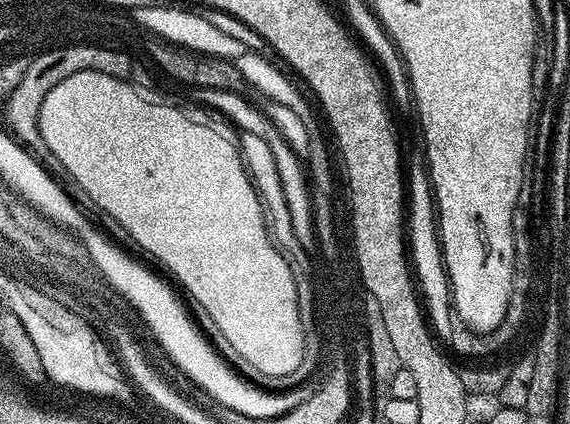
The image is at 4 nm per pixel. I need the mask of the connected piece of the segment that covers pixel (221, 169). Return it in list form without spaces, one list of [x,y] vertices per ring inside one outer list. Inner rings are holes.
[[[77,71],[69,75],[69,79],[61,79],[61,83],[57,83],[57,87],[53,87],[41,103],[39,131],[41,139],[48,145],[50,156],[60,161],[68,169],[72,182],[84,189],[82,192],[86,197],[93,199],[91,209],[95,209],[99,217],[113,215],[113,219],[117,219],[117,223],[125,227],[123,241],[141,243],[139,253],[143,253],[143,257],[157,255],[157,259],[161,259],[161,263],[165,263],[165,267],[169,267],[169,271],[173,271],[176,279],[191,292],[193,299],[197,299],[197,303],[201,303],[201,307],[209,311],[213,323],[221,327],[225,339],[233,343],[241,359],[249,359],[255,365],[281,376],[297,370],[297,365],[302,362],[303,357],[304,326],[298,315],[295,279],[290,273],[290,267],[286,265],[283,254],[271,239],[263,216],[263,205],[259,202],[259,194],[256,193],[255,186],[251,184],[251,179],[247,175],[243,158],[235,161],[237,153],[231,153],[231,145],[227,145],[227,141],[219,141],[215,133],[207,133],[207,129],[199,129],[199,125],[187,125],[187,121],[183,121],[179,113],[171,113],[171,109],[155,109],[155,105],[143,105],[143,101],[139,101],[139,97],[131,93],[131,89],[123,89],[121,79],[113,79],[113,75],[101,75],[101,71]]]

